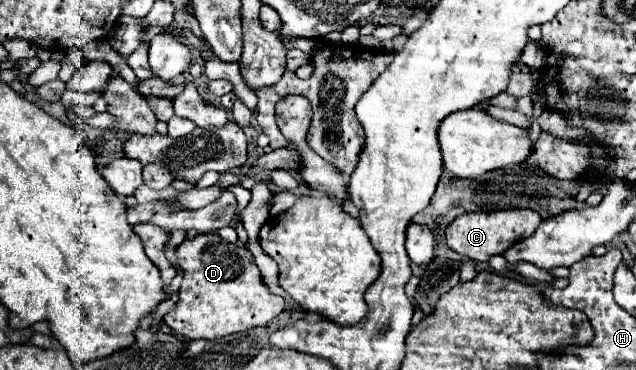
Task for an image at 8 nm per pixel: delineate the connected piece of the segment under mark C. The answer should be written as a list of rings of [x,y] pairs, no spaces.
[[[509,208],[509,210],[493,210],[493,212],[465,212],[457,216],[447,228],[445,228],[445,240],[449,248],[453,248],[457,254],[473,260],[489,260],[493,254],[505,252],[509,246],[513,246],[517,240],[531,236],[537,226],[541,224],[541,216],[535,210],[529,208]]]

